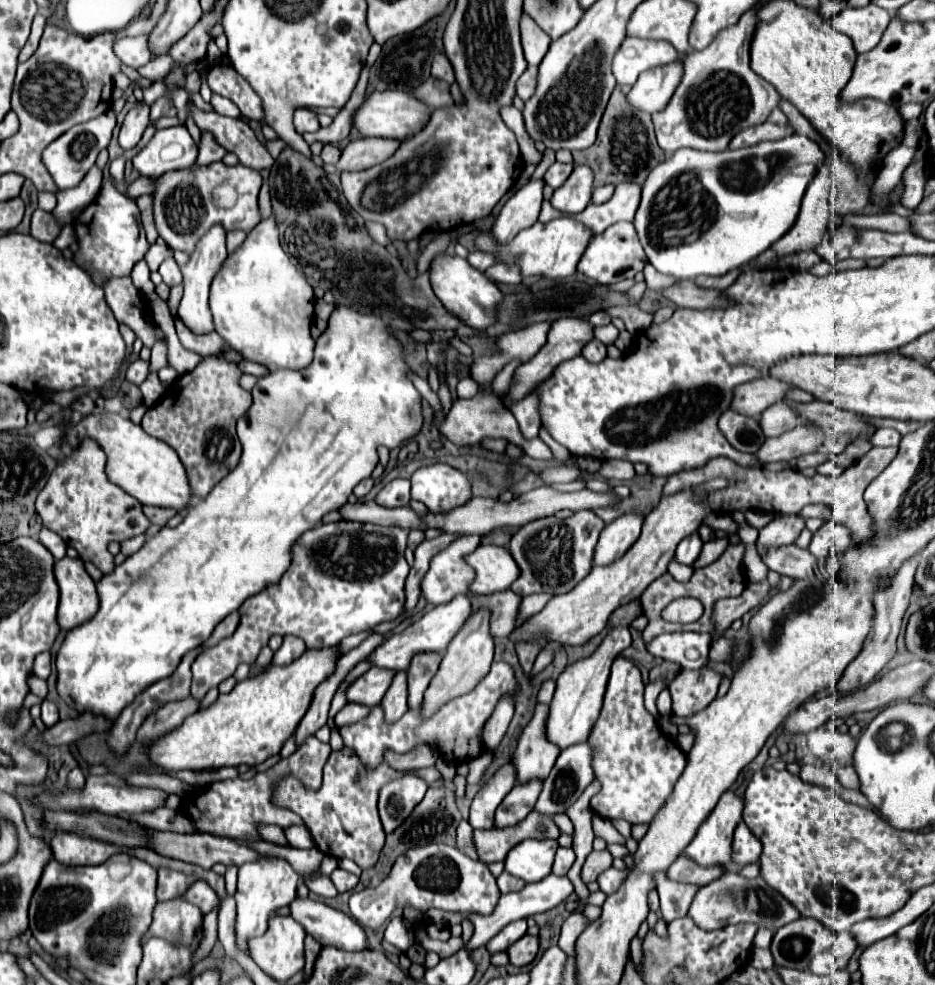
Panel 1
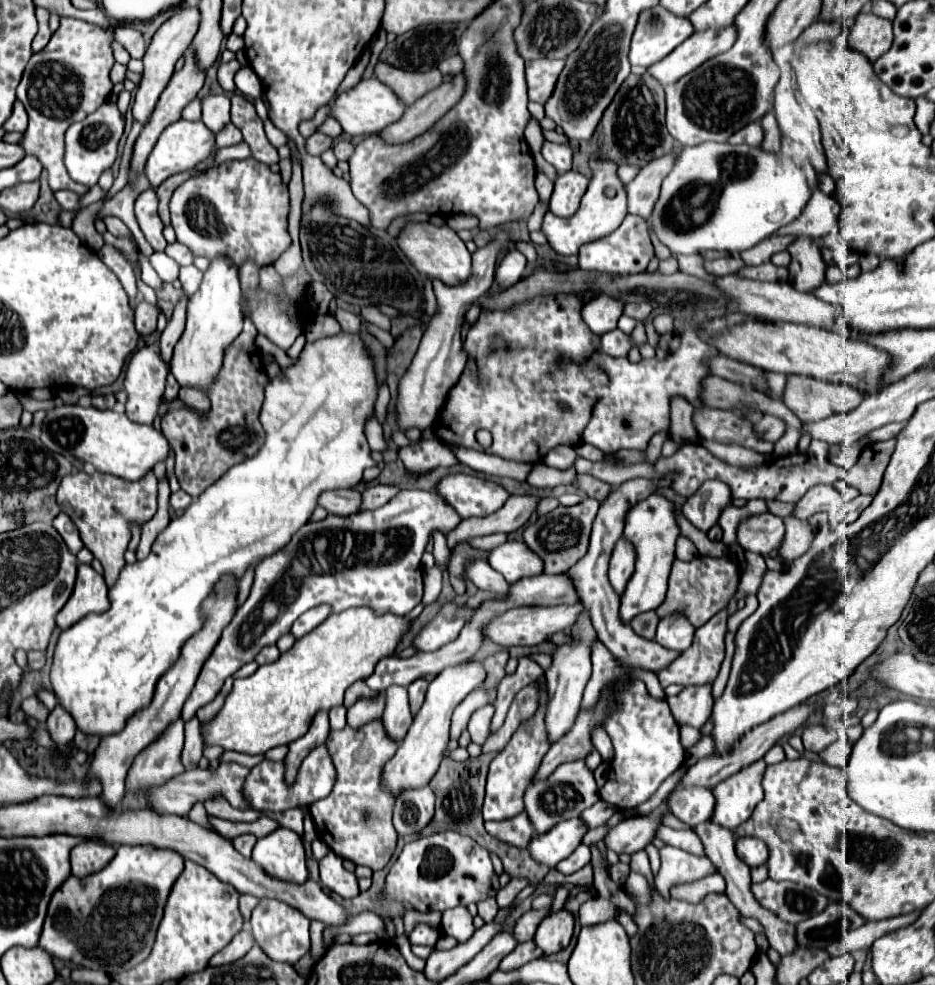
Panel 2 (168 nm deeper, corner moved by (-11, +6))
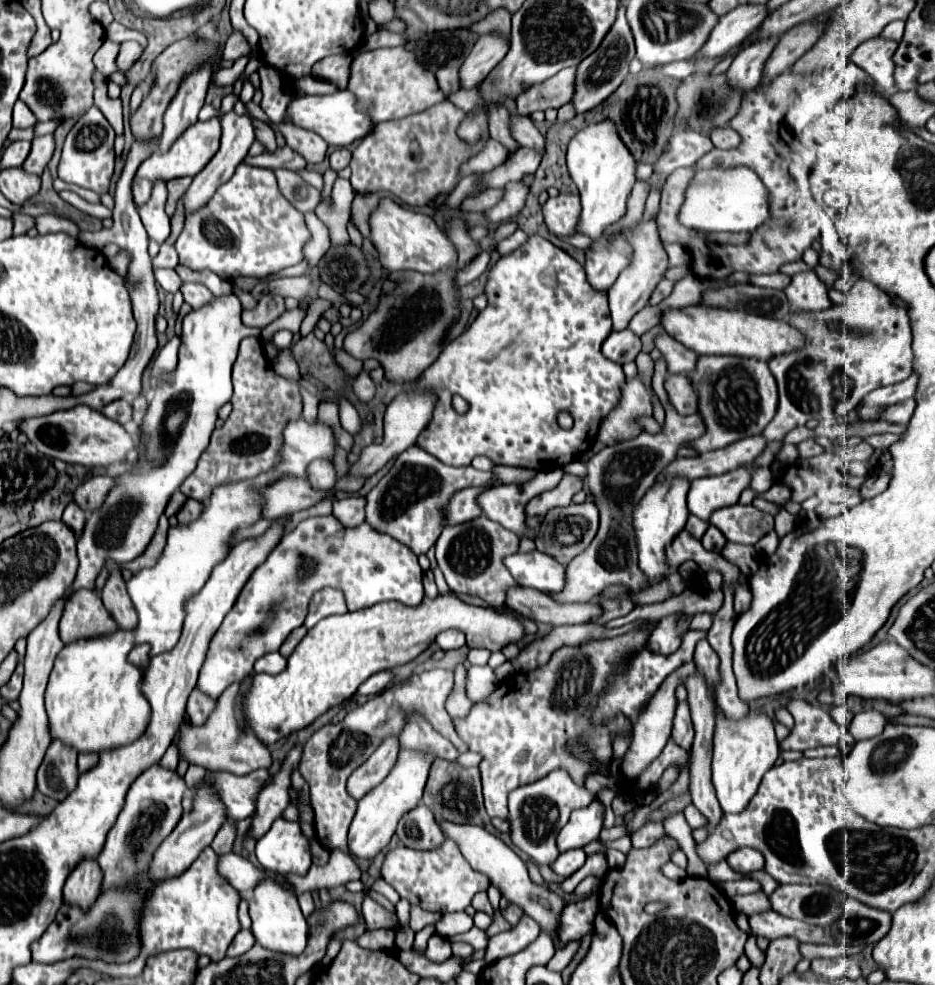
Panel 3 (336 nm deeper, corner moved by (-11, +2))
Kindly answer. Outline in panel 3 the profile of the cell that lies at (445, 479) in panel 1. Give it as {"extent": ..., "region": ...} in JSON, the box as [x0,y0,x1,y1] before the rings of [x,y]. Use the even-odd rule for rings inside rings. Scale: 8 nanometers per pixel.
{"extent":[479,469,563,539],"region":[[[553,469],[553,471],[541,471],[535,479],[531,479],[529,483],[523,483],[523,485],[493,487],[479,497],[483,515],[501,523],[505,529],[517,533],[519,537],[535,539],[537,533],[531,527],[527,527],[527,523],[525,523],[525,519],[527,519],[525,505],[535,495],[557,487],[561,477],[563,477],[563,469]]]}

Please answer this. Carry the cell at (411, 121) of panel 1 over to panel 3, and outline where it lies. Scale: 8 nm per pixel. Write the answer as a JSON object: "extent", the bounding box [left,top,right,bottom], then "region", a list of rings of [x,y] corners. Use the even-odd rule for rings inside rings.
{"extent":[287,91,373,147],"region":[[[337,91],[333,95],[303,95],[293,99],[287,105],[287,117],[293,125],[321,135],[331,147],[347,147],[355,139],[363,139],[373,129],[371,119],[355,109],[355,95],[349,91]]]}

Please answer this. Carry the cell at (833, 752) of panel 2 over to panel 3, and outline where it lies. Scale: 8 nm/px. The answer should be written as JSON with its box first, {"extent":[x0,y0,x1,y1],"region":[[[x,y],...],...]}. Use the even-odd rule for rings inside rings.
{"extent":[803,747,841,757],"region":[[[817,747],[817,749],[809,749],[803,753],[805,757],[837,757],[841,755],[839,747]]]}

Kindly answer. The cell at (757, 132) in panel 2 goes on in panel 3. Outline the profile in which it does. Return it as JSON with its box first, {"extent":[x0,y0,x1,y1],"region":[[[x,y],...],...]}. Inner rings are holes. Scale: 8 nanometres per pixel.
{"extent":[711,127,739,149],"region":[[[717,127],[711,133],[711,141],[717,149],[733,149],[739,145],[739,135],[731,131],[731,127]]]}

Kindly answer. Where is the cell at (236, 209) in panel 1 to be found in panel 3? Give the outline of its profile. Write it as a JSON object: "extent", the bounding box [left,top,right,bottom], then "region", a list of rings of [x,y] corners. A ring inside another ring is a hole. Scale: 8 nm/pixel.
{"extent":[177,165,311,279],"region":[[[237,165],[233,177],[223,183],[205,209],[189,215],[177,239],[179,265],[193,271],[209,269],[221,279],[241,275],[265,277],[305,259],[303,247],[311,239],[305,217],[277,189],[271,169]]]}

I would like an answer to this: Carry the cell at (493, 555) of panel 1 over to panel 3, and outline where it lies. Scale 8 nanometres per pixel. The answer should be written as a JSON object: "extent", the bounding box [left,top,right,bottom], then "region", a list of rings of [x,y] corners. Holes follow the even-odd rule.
{"extent":[503,553,565,593],"region":[[[513,553],[503,563],[523,587],[533,587],[543,593],[559,593],[565,587],[565,567],[547,553]]]}

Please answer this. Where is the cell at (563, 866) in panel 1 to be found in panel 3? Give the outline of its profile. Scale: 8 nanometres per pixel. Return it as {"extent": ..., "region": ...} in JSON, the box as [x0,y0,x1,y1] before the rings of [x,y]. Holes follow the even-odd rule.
{"extent":[551,849,585,877],"region":[[[569,849],[569,851],[563,851],[559,855],[559,859],[551,865],[551,869],[561,875],[561,877],[567,877],[567,875],[573,875],[573,871],[577,871],[581,865],[585,863],[585,853],[583,849]]]}

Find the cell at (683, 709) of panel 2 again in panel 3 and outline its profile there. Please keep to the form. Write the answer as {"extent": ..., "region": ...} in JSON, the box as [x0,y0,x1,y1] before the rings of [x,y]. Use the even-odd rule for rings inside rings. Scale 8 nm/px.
{"extent":[671,701,693,751],"region":[[[687,701],[677,705],[677,713],[675,713],[675,719],[673,719],[671,739],[681,749],[685,749],[685,751],[691,749],[691,743],[693,743],[693,725],[691,725],[691,715],[689,715],[689,703]]]}

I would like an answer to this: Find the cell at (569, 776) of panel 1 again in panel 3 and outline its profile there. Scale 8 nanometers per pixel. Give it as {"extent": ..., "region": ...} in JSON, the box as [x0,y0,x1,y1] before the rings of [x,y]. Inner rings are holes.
{"extent":[509,769,593,865],"region":[[[563,769],[551,771],[543,779],[523,785],[509,793],[509,825],[511,825],[511,841],[515,847],[525,851],[533,861],[539,865],[551,865],[559,849],[555,845],[559,829],[569,821],[569,815],[577,807],[585,807],[593,795],[585,787],[577,787],[573,779],[569,779],[569,773]]]}

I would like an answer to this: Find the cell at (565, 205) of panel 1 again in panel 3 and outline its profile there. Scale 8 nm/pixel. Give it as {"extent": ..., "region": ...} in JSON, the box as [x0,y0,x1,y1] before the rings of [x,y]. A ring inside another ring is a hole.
{"extent":[541,193,581,237],"region":[[[567,193],[567,195],[559,195],[555,199],[547,199],[541,209],[543,209],[545,225],[549,227],[551,233],[555,233],[557,237],[575,235],[575,227],[579,223],[577,219],[581,213],[579,195]]]}

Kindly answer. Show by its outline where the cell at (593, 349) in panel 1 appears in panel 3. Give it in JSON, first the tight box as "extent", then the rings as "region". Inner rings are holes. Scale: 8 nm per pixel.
{"extent":[603,329,641,365],"region":[[[631,329],[611,331],[611,335],[603,343],[603,355],[619,365],[635,361],[639,351],[641,351],[641,339]]]}

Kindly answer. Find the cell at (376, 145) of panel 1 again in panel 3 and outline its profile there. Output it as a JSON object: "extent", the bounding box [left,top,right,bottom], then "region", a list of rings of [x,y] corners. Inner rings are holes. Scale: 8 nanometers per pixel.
{"extent":[459,33,511,89],"region":[[[499,33],[481,35],[477,39],[469,59],[465,59],[465,63],[459,69],[461,87],[463,89],[477,87],[489,75],[489,71],[493,71],[497,67],[497,63],[501,63],[501,59],[507,55],[509,47],[511,47],[509,39]]]}

